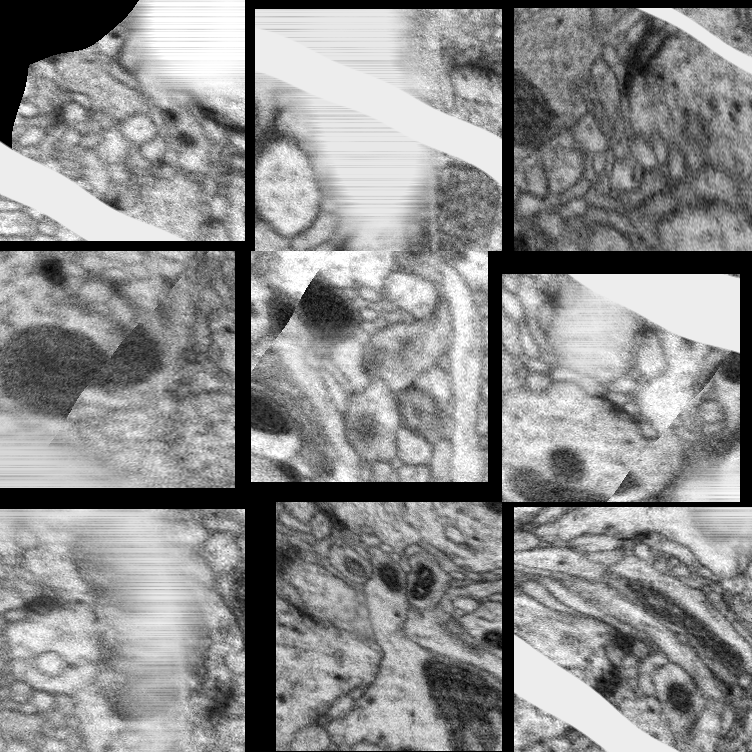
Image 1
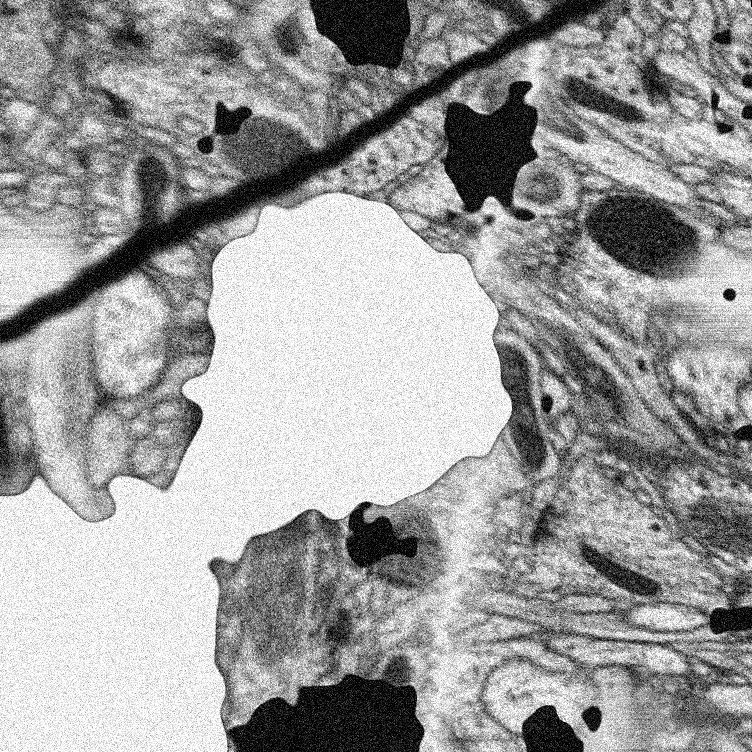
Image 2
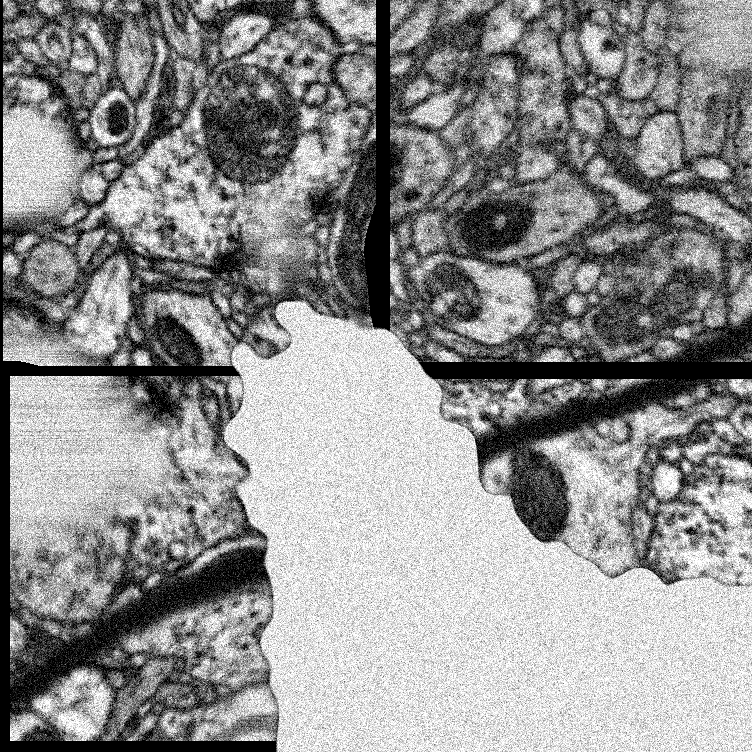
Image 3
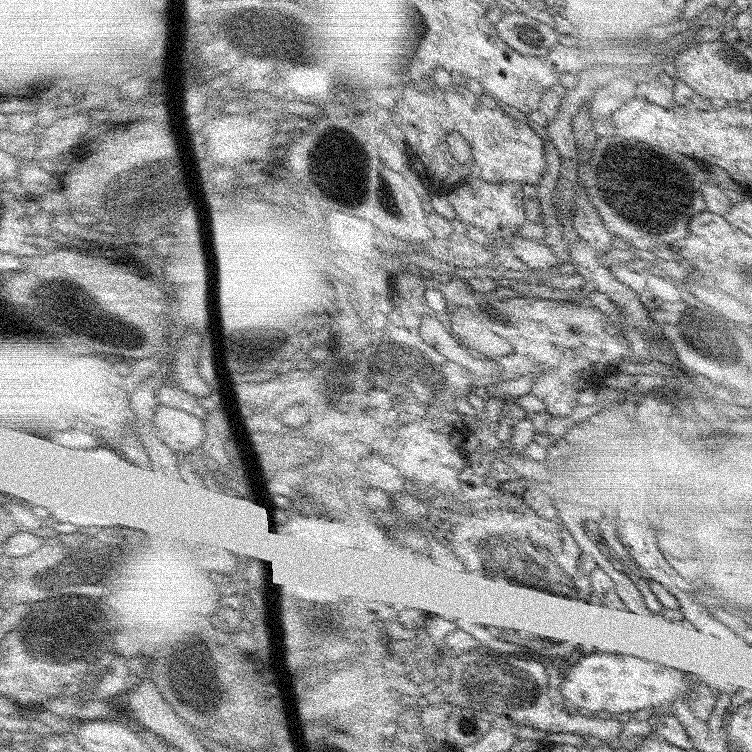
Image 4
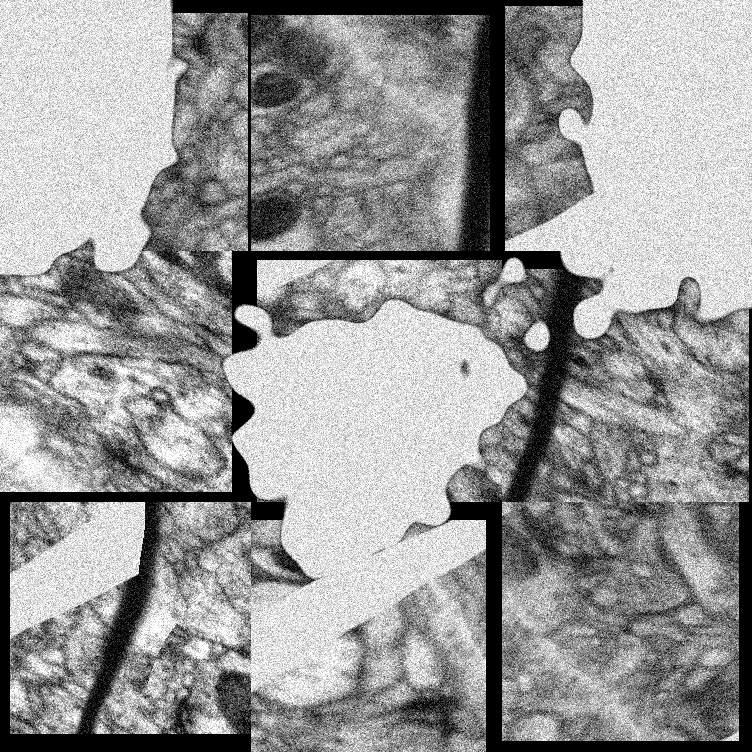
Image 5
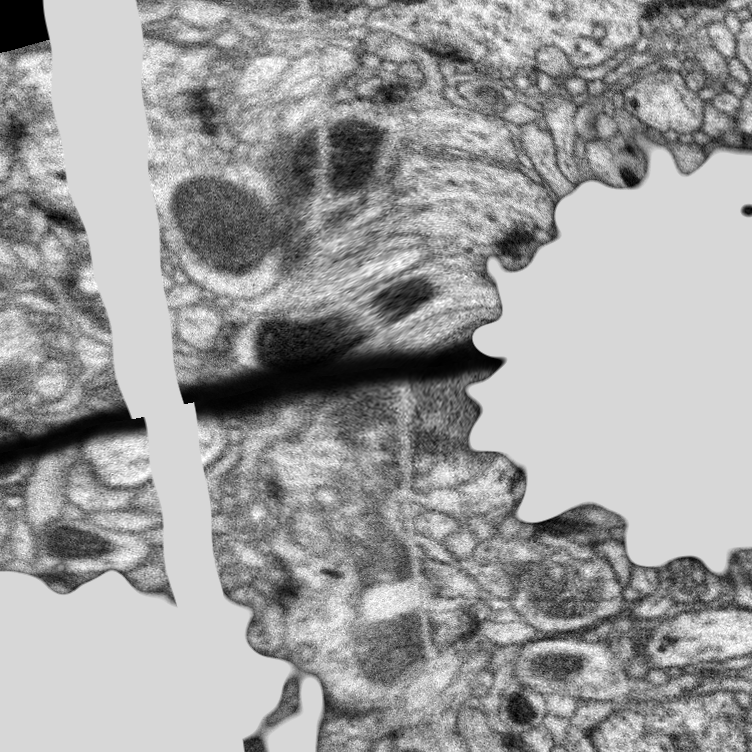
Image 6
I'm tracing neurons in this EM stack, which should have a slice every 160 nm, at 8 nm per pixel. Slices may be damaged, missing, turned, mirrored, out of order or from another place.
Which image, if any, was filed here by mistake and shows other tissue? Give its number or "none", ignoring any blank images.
3

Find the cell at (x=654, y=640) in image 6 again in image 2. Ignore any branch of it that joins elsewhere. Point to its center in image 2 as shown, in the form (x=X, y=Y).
(x=663, y=617)

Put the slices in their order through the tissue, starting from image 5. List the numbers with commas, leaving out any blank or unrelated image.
5, 2, 1, 6, 4

